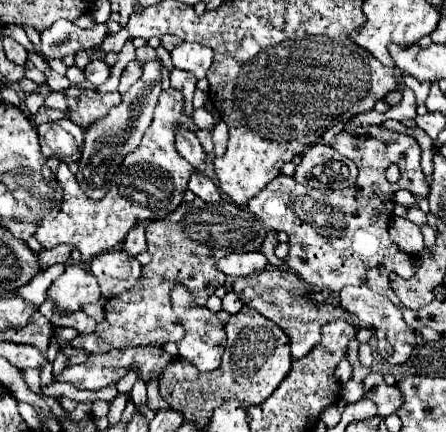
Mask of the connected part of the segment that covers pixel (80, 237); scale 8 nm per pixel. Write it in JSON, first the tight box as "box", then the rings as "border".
{"box":[35,88,199,266],"border":[[[169,88],[161,92],[151,126],[145,130],[141,144],[117,168],[109,194],[103,200],[87,198],[81,192],[75,176],[69,172],[69,166],[61,162],[57,170],[57,180],[62,189],[62,197],[57,205],[58,214],[53,219],[43,218],[39,222],[35,238],[41,242],[41,246],[55,248],[59,244],[73,244],[83,256],[81,262],[89,266],[93,256],[109,252],[115,244],[123,242],[133,226],[169,216],[183,202],[187,180],[195,172],[193,166],[189,166],[189,162],[185,162],[185,158],[181,158],[175,150],[177,128],[187,128],[191,132],[199,130],[193,122],[193,116],[185,112],[183,94]]]}

